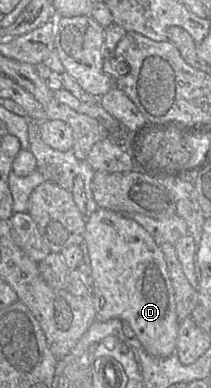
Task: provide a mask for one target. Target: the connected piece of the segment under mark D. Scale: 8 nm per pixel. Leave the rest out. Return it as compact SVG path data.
M99 208L86 218L84 242L93 277L90 293L95 306L95 320L106 322L118 318L127 321L147 353L153 357L166 358L175 353L179 329L175 293L163 252L154 238L135 220L119 212Z

